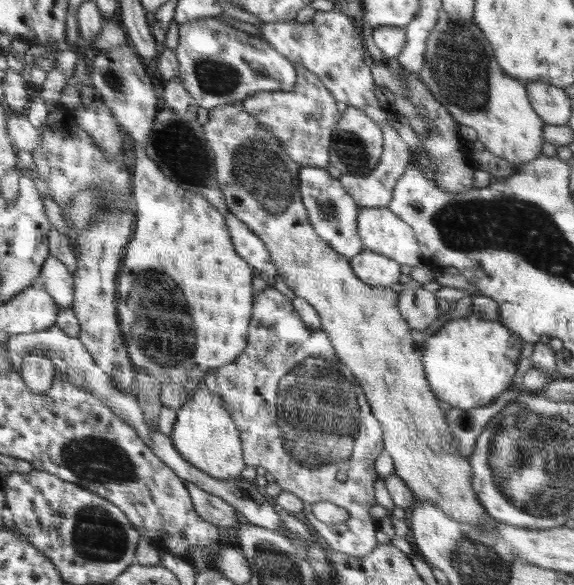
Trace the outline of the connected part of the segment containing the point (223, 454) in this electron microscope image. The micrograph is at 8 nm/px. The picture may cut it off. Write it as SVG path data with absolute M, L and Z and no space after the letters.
M198 386L195 393L190 392L188 400L177 412L176 424L169 438L188 463L218 479L241 476L247 467L243 459L240 431L234 419L220 400L220 395L205 386Z

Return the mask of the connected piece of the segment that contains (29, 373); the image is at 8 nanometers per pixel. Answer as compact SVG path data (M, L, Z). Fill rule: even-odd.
M32 352L23 357L20 372L28 389L44 393L54 384L55 363L46 353Z

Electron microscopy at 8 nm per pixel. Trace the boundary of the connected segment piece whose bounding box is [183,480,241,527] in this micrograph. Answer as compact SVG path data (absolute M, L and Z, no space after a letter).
M188 480L183 481L183 483L188 489L196 513L204 518L204 520L211 522L217 527L234 527L241 521L236 507L230 505L228 501L224 501L224 499L204 491L204 489Z

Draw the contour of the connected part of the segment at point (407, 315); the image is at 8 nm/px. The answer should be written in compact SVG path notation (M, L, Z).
M422 287L404 288L397 294L397 306L412 330L423 332L439 317L435 294Z

